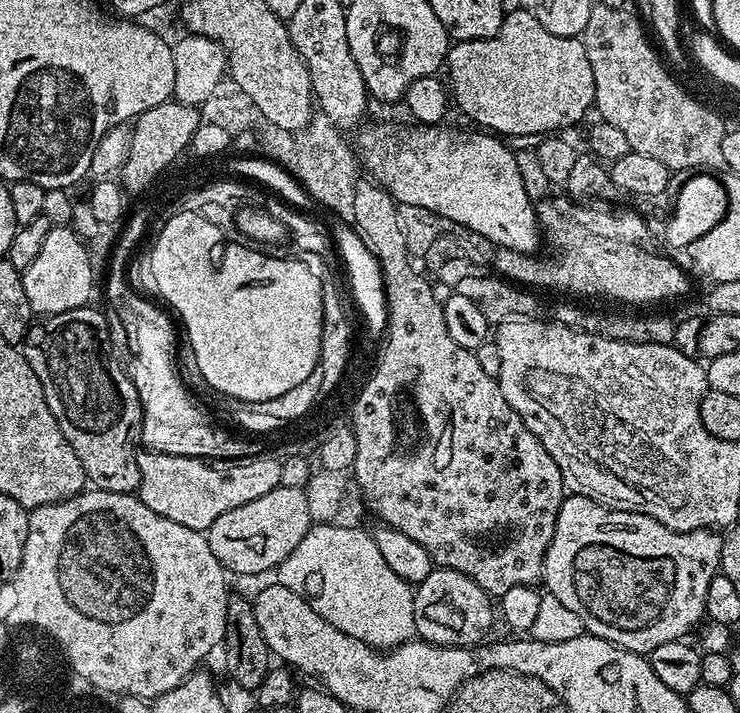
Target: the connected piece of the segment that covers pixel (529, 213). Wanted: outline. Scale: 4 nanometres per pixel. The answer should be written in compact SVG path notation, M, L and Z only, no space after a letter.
M400 124L361 127L360 137L356 142L354 140L354 148L363 171L387 190L397 204L422 206L422 210L450 218L450 222L461 229L477 232L481 241L488 243L489 240L496 248L535 253L535 248L542 244L542 233L537 225L534 201L527 196L522 184L515 151L508 149L504 145L507 143L499 135L489 134L484 130L459 132L456 128L444 128L440 124L416 124L411 127L403 128Z

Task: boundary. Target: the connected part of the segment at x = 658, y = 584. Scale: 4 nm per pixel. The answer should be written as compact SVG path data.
M568 494L565 495L562 506L558 510L558 522L554 530L554 538L544 555L542 584L548 587L545 588L547 595L558 598L558 602L562 602L562 606L567 606L574 614L578 614L578 618L582 618L585 633L597 636L603 640L609 640L611 644L616 644L619 648L625 648L631 652L650 654L655 648L662 646L662 642L674 642L675 640L685 639L689 635L687 632L700 619L702 621L705 619L706 590L710 590L710 582L719 573L721 558L722 536L719 531L711 528L699 528L693 532L675 532L666 526L662 526L662 522L658 522L641 512L629 512L621 510L616 506L601 504L592 500L589 496Z

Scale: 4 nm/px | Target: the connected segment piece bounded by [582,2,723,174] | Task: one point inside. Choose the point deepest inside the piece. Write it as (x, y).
(632, 93)

